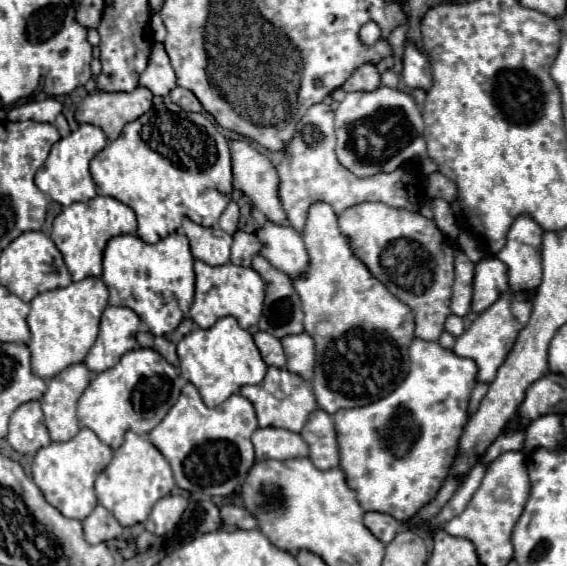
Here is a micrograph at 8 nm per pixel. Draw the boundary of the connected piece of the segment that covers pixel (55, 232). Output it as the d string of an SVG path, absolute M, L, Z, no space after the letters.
M94 197L86 203L72 203L70 207L62 209L62 213L54 219L52 227L52 239L60 253L64 255L66 267L74 281L82 281L86 277L100 277L102 275L102 255L106 249L106 243L124 233L136 231L136 215L134 211L116 201L114 197Z

